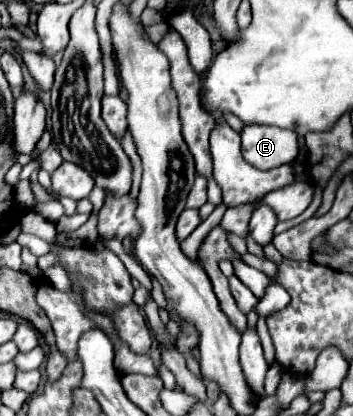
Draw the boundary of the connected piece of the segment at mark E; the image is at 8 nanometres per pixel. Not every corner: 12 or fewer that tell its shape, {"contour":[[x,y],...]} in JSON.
{"contour":[[244,124],[244,160],[258,170],[298,156],[292,130]]}

